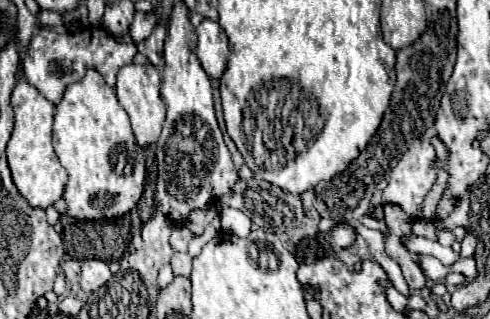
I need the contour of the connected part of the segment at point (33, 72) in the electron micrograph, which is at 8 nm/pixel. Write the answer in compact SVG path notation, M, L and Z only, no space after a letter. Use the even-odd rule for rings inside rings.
M43 28L29 44L29 50L23 58L23 70L27 82L33 84L49 102L57 104L59 98L63 96L63 90L79 82L79 78L83 78L83 74L89 68L97 70L109 86L115 86L117 70L125 64L131 64L135 54L137 54L137 46L133 42L129 44L119 42L115 36L111 36L101 28L83 28L73 34L71 32L57 34L53 30Z

